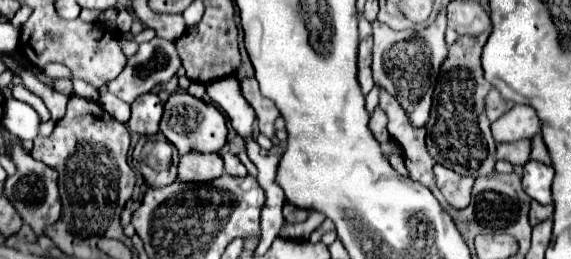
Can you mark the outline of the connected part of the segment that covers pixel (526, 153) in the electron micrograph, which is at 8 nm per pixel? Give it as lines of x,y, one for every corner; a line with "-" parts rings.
518,140
518,142
508,142
508,144
498,144
496,146
496,158
498,160
506,160
512,166
526,164
530,160
530,140

